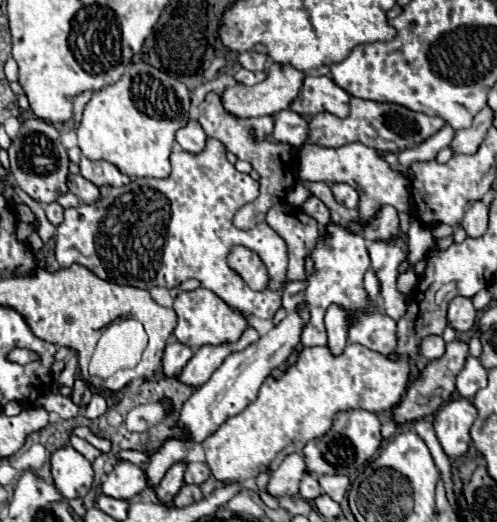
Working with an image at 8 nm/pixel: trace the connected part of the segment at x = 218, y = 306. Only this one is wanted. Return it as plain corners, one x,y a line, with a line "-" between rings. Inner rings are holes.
197,288
193,292
181,292
173,302
173,310
179,316
179,324
173,334
179,342
183,342
185,346
189,346
193,350
201,348
205,344
219,346
225,342
237,342
241,338
241,334
249,328
247,316
243,312
231,308
215,292
211,292
207,288

